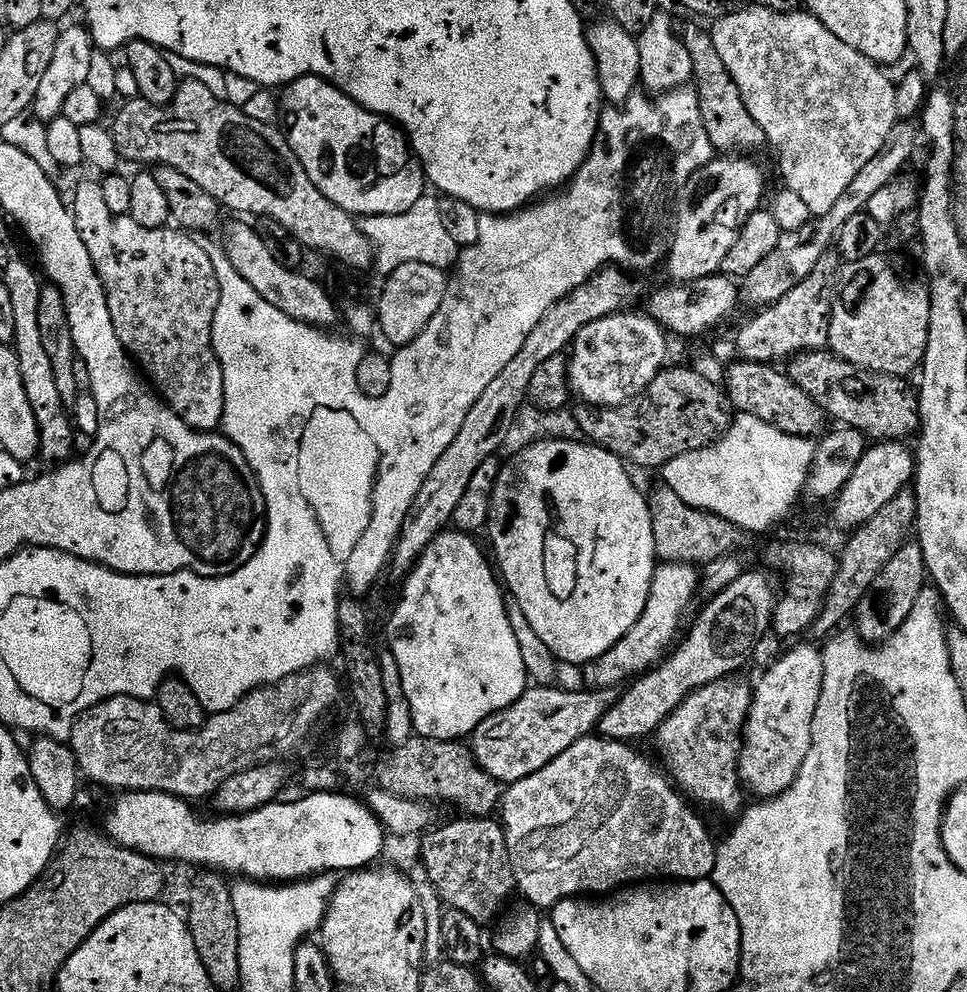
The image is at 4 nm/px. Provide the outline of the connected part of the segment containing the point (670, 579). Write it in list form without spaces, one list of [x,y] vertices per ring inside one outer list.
[[[661,563],[654,574],[650,598],[646,602],[646,610],[640,621],[591,665],[590,671],[600,683],[597,685],[601,689],[619,689],[620,684],[627,685],[657,667],[665,659],[664,648],[673,647],[671,644],[675,642],[676,635],[684,624],[684,615],[687,614],[688,607],[695,602],[696,592],[698,596],[701,588],[701,573],[693,565]]]

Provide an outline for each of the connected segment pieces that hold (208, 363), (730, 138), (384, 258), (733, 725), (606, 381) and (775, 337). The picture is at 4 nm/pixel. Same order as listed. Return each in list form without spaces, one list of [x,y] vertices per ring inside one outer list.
[[[100,182],[78,185],[72,200],[70,196],[70,207],[72,217],[76,219],[78,234],[82,234],[82,242],[86,242],[86,250],[90,250],[90,258],[94,262],[96,273],[100,276],[101,282],[104,283],[104,292],[108,296],[108,305],[110,306],[110,318],[114,318],[114,330],[118,330],[118,338],[122,342],[122,346],[142,369],[143,375],[147,377],[164,403],[176,411],[178,418],[182,418],[182,422],[189,424],[196,432],[216,432],[224,423],[224,375],[222,374],[222,366],[218,362],[218,354],[212,345],[212,331],[220,301],[220,287],[218,286],[218,274],[214,272],[211,251],[207,247],[204,249],[198,241],[191,240],[191,238],[196,238],[189,235],[187,231],[177,230],[172,226],[147,228],[146,226],[138,226],[138,222],[134,222],[134,218],[130,215],[115,216],[110,210],[110,206],[106,206],[106,198],[102,194],[102,183]]]
[[[700,28],[683,29],[682,39],[687,45],[694,62],[694,86],[700,97],[700,109],[706,126],[706,134],[710,134],[713,149],[720,150],[727,144],[741,148],[741,153],[756,154],[760,147],[768,144],[766,134],[758,122],[746,110],[746,102],[742,102],[742,94],[738,94],[738,86],[734,86],[734,78],[730,78],[730,70],[726,70],[726,62],[722,62],[718,50],[712,41],[711,31]]]
[[[425,194],[406,214],[365,216],[359,221],[359,226],[362,234],[375,246],[375,267],[381,268],[384,274],[391,274],[398,270],[398,266],[406,266],[410,262],[448,270],[458,259],[458,246],[454,238],[450,238],[446,222],[442,222],[440,200],[435,195]]]
[[[730,680],[719,685],[708,685],[688,696],[658,733],[662,754],[675,783],[693,801],[698,800],[732,817],[739,815],[745,807],[740,752],[754,695],[751,685],[748,687],[736,682]]]
[[[635,312],[616,313],[599,319],[586,326],[575,340],[569,359],[569,385],[584,400],[593,407],[615,408],[618,405],[628,404],[649,388],[650,382],[663,371],[667,365],[669,335],[651,316]]]
[[[828,251],[818,266],[814,266],[814,274],[810,274],[806,282],[798,282],[798,286],[794,286],[794,290],[790,290],[790,294],[786,294],[786,298],[777,304],[769,304],[767,308],[757,311],[756,317],[741,328],[736,338],[737,355],[746,361],[780,364],[803,352],[827,349],[840,266],[842,267],[842,259],[839,251]]]

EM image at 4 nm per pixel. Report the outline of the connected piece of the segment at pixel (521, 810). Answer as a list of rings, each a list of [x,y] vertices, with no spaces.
[[[599,735],[583,736],[566,754],[562,754],[550,766],[538,770],[538,774],[530,774],[530,778],[519,780],[511,785],[502,796],[502,823],[508,849],[512,855],[512,865],[516,868],[516,883],[519,895],[529,900],[536,910],[551,910],[564,900],[584,898],[589,894],[612,894],[629,886],[640,886],[645,882],[683,882],[686,880],[709,879],[716,865],[716,844],[708,833],[708,828],[696,817],[693,805],[674,787],[673,781],[660,772],[640,752],[635,752],[633,745],[618,740],[605,740]]]

